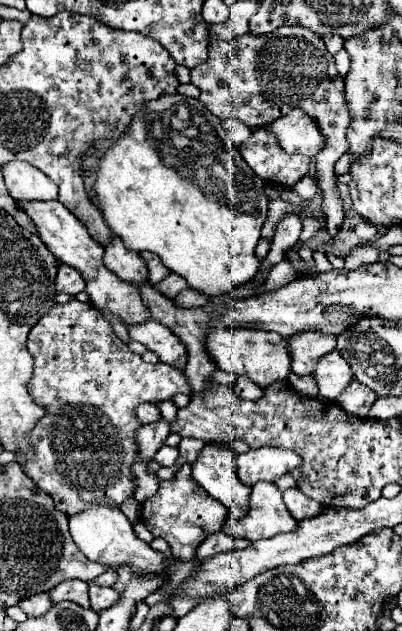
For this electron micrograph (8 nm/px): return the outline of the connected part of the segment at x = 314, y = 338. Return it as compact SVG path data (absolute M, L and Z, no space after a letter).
M316 330L298 332L296 336L284 338L292 358L292 370L296 374L312 374L316 360L336 348L336 338Z

